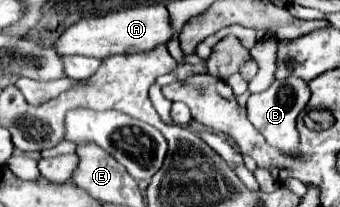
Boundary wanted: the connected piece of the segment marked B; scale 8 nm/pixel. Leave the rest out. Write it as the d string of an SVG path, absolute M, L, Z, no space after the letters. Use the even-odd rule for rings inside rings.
M287 78L275 80L265 92L251 94L247 100L247 112L251 124L265 136L271 146L281 148L283 152L295 152L299 148L299 132L297 132L297 116L309 102L309 86L305 80Z

